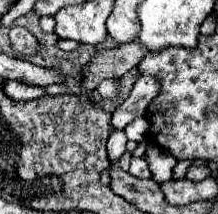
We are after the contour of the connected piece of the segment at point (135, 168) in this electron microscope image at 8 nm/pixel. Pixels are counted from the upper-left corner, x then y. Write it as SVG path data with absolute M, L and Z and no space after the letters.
M131 158L129 174L137 176L137 178L151 178L151 172L149 172L149 164L147 164L147 160L145 160L145 158Z

